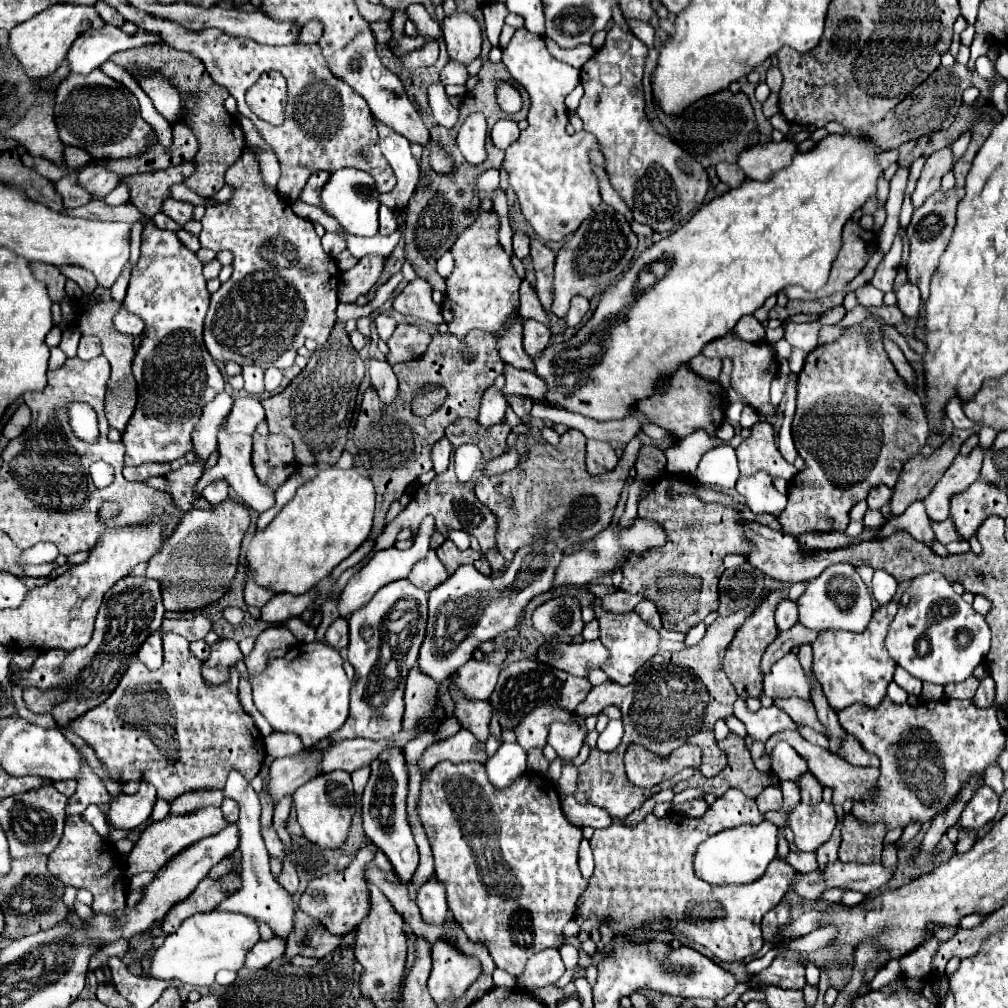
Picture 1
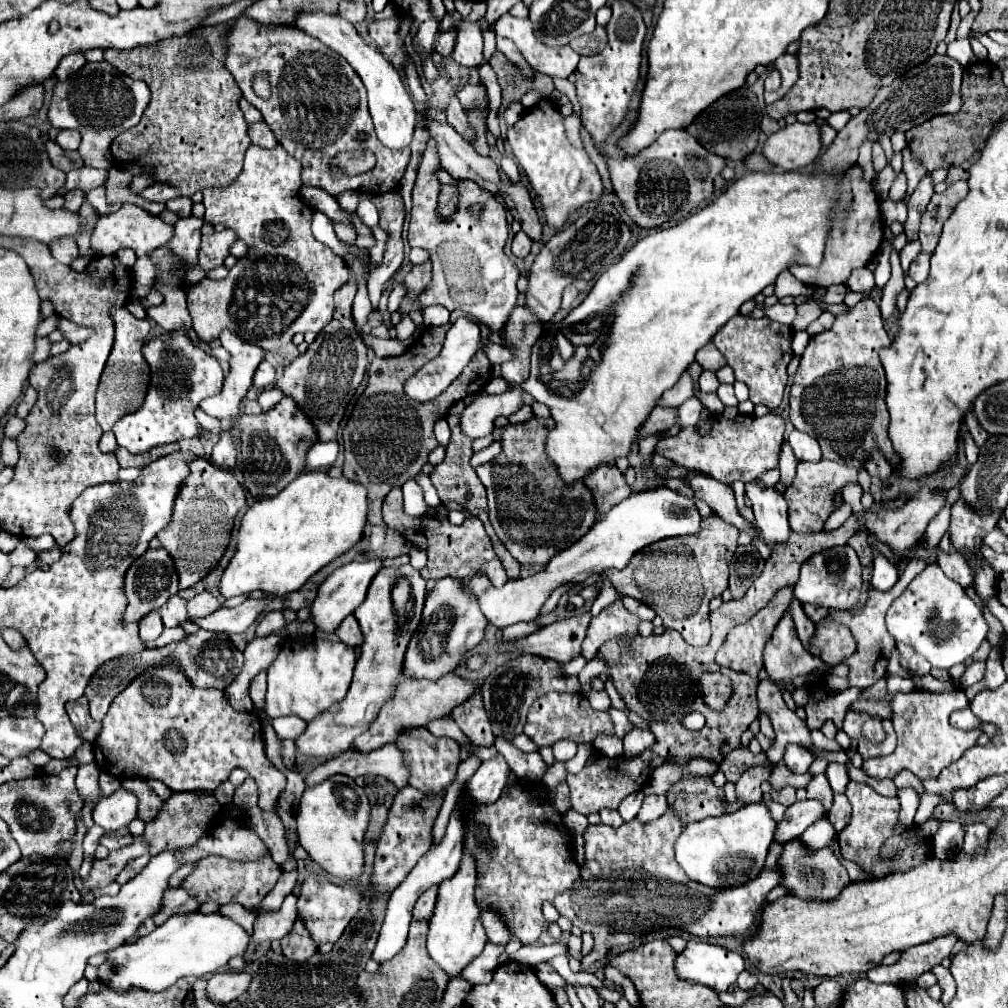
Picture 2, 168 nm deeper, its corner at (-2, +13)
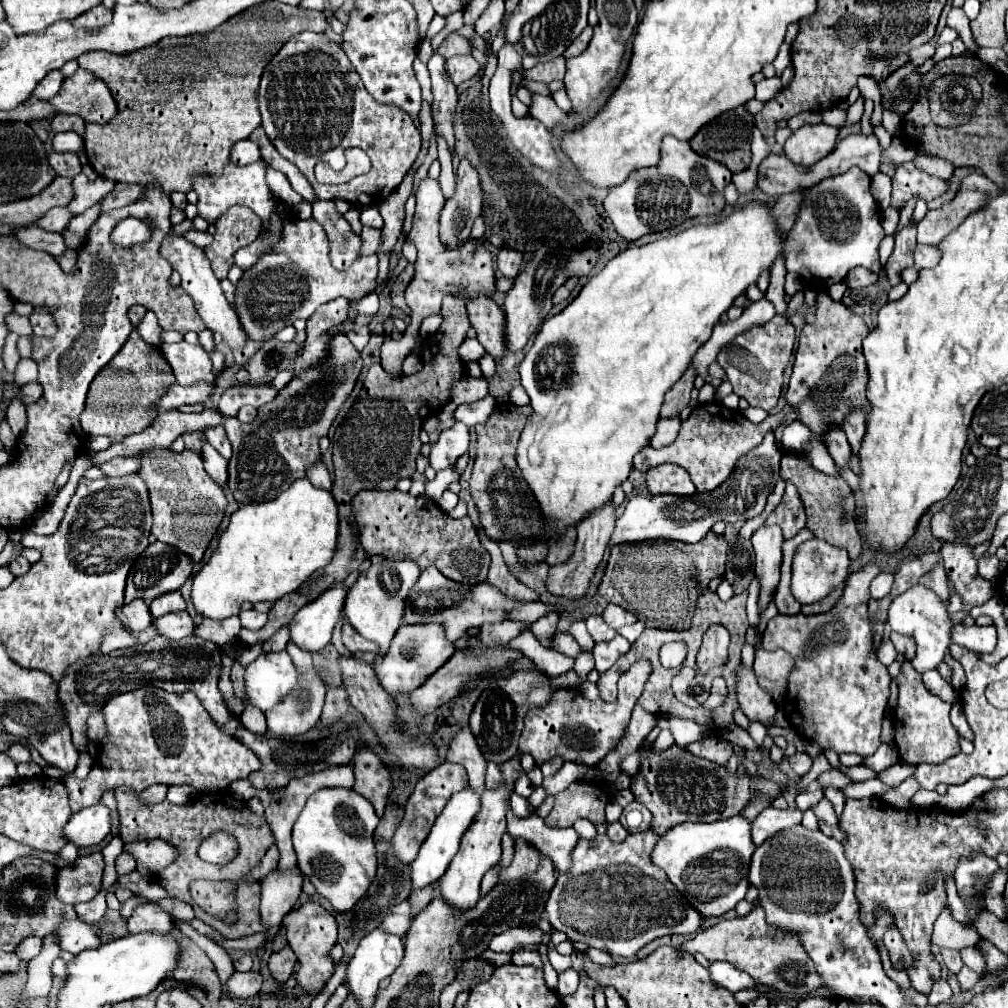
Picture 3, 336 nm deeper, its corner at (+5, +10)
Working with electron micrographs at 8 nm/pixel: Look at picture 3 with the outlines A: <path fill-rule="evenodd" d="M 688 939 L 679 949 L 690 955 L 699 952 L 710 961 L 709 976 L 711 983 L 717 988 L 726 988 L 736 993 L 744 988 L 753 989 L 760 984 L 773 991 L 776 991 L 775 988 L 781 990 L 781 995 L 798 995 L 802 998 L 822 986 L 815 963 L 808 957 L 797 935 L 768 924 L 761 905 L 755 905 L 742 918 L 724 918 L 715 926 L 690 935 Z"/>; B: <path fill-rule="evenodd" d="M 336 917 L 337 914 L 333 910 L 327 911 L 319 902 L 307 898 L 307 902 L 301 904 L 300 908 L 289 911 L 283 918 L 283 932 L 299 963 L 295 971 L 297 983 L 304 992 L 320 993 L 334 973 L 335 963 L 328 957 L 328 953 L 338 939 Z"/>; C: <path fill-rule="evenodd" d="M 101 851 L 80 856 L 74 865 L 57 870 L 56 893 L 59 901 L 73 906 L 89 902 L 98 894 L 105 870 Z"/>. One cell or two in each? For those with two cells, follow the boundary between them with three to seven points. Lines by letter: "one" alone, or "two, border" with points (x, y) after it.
A: two, border (710, 961), (729, 961), (742, 969), (756, 984)
B: one
C: one

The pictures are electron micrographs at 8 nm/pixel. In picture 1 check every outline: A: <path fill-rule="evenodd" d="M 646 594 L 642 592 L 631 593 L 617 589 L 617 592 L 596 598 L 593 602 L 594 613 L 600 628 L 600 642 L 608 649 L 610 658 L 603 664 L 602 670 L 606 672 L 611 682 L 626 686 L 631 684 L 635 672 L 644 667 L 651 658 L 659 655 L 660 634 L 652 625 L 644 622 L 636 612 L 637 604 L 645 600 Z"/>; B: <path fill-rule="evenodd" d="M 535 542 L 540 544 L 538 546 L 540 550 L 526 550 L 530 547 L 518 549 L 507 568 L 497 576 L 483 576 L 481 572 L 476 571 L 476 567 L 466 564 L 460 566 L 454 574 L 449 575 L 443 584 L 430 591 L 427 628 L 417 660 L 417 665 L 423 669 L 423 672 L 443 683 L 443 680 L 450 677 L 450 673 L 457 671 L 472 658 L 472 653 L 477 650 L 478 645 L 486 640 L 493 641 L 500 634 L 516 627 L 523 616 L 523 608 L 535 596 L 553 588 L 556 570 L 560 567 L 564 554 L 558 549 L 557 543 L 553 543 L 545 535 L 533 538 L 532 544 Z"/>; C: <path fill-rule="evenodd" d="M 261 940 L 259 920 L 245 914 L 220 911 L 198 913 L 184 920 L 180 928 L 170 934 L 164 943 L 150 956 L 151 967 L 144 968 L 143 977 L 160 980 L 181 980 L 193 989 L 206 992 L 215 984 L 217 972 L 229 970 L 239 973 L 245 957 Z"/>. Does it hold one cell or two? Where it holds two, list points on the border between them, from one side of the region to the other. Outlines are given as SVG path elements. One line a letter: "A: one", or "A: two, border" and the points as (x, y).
A: two, border (601, 598), (602, 604), (612, 611), (632, 611)
B: one
C: one

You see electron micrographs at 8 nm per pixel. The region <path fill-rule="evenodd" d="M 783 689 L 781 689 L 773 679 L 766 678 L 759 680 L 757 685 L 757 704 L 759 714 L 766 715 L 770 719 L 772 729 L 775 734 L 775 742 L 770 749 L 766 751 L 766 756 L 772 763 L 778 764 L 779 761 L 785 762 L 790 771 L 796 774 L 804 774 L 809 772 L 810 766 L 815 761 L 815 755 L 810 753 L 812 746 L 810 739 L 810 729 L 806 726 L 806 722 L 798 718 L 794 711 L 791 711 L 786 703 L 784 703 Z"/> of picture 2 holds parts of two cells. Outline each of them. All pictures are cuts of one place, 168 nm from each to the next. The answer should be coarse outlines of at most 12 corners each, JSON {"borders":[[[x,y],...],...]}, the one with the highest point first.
{"borders":[[[773,679],[759,680],[759,714],[770,719],[775,742],[766,751],[783,761],[786,746],[811,748],[810,729],[784,703]],[[786,746],[783,762],[796,774],[809,772],[815,755],[809,748]]]}

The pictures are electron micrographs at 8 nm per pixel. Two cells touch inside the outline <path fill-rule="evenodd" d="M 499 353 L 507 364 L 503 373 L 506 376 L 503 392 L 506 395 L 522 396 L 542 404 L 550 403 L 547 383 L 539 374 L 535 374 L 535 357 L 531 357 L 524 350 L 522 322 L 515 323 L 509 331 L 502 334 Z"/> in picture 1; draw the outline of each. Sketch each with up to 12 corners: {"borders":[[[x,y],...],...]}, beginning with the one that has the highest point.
{"borders":[[[523,323],[502,334],[499,353],[504,363],[536,371],[535,357],[524,350]],[[504,367],[506,395],[550,403],[539,374]]]}

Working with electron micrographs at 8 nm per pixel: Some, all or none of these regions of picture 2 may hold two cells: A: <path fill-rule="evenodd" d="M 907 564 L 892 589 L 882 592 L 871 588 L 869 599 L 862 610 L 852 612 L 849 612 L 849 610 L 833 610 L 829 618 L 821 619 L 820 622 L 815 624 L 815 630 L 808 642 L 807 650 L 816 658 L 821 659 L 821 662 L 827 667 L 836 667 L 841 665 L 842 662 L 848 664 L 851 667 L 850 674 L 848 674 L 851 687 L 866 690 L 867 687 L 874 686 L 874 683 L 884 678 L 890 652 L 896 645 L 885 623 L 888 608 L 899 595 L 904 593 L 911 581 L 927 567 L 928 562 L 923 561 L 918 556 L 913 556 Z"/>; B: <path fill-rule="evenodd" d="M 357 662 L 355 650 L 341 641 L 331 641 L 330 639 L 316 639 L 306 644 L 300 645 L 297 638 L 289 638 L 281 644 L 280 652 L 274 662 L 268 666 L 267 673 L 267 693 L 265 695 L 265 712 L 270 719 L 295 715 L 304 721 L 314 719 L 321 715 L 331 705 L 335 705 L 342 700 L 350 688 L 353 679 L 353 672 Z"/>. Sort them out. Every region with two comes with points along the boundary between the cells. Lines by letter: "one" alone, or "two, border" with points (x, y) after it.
A: two, border (828, 618), (843, 623), (849, 629), (856, 643), (855, 650), (845, 661)
B: one

